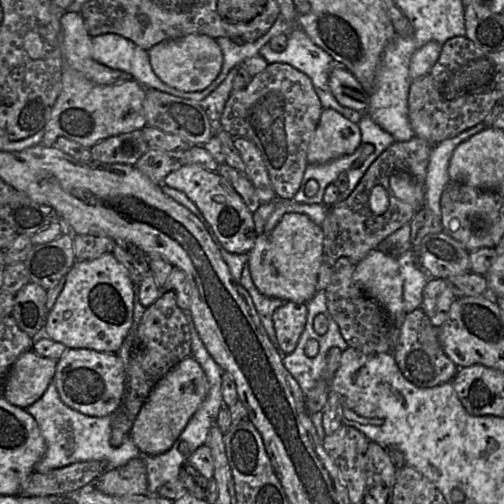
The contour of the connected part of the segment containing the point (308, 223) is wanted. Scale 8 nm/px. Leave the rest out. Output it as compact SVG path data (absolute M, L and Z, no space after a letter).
M288 212L269 233L259 234L249 252L253 283L264 295L297 303L307 303L317 292L323 253L323 229L307 215Z

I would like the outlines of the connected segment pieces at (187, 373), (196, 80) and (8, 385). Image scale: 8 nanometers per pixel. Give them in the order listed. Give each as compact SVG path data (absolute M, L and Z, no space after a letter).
M191 355L176 364L154 386L134 421L130 436L138 449L149 455L167 452L206 398L208 389L206 374Z
M190 34L158 43L148 51L151 67L159 79L172 88L185 92L206 89L219 75L223 54L217 41L207 35Z
M33 349L21 354L5 379L2 396L26 409L42 397L54 379L58 360L41 357Z

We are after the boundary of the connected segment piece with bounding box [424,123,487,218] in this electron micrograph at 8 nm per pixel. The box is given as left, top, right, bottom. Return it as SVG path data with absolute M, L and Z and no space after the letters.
M481 123L477 124L433 146L424 183L425 206L438 218L441 218L440 198L446 185L450 182L448 165L453 151L460 143L486 127Z

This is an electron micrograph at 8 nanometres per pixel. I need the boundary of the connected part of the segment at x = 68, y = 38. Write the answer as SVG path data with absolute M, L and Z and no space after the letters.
M64 11L60 17L61 49L64 64L99 85L133 80L131 75L106 67L92 57L92 37L80 12Z

